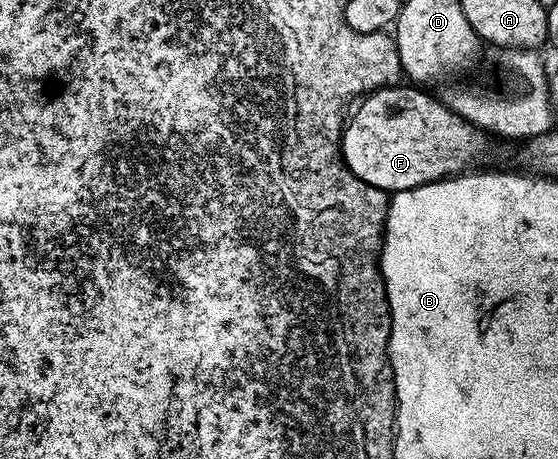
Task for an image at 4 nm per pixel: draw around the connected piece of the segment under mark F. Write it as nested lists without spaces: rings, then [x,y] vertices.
[[[403,84],[388,85],[366,94],[354,106],[355,114],[346,118],[341,152],[348,171],[357,175],[357,179],[394,195],[486,166],[483,164],[491,149],[484,130],[454,113],[440,98],[438,101],[430,97],[423,90],[426,88]]]

